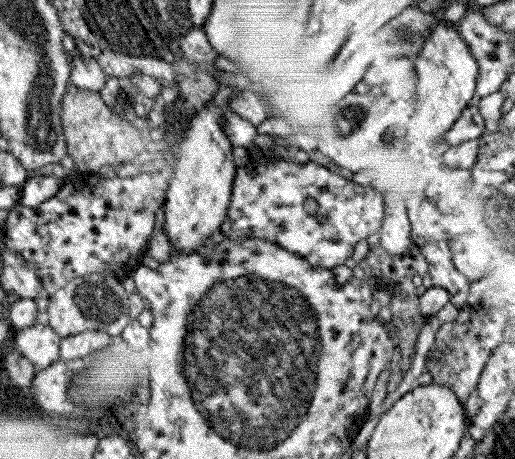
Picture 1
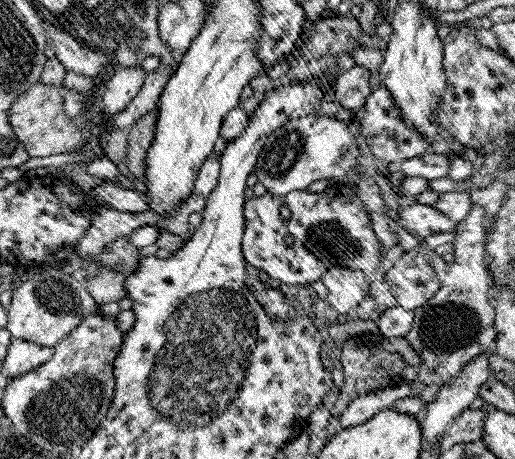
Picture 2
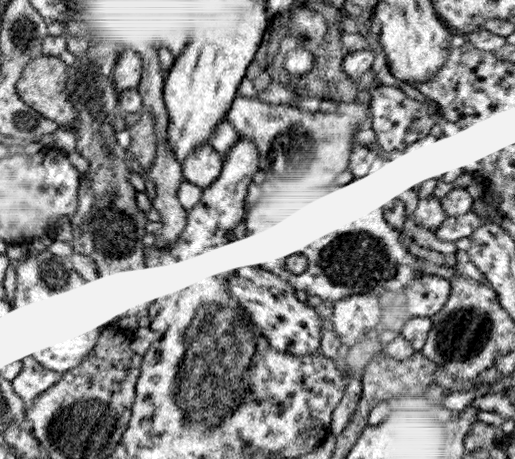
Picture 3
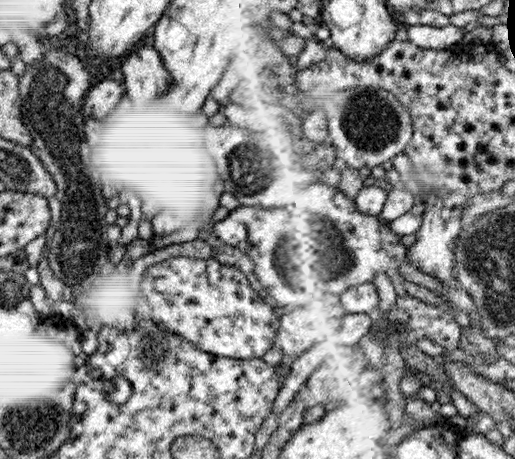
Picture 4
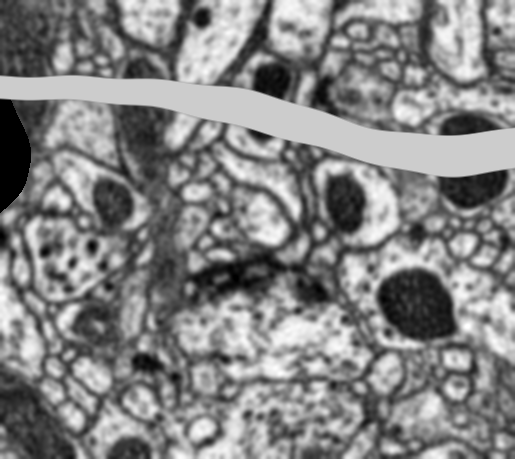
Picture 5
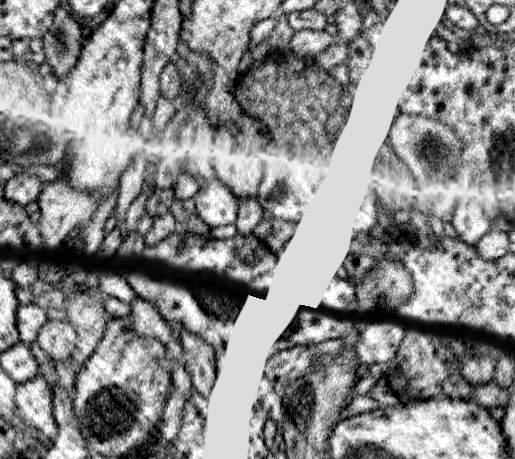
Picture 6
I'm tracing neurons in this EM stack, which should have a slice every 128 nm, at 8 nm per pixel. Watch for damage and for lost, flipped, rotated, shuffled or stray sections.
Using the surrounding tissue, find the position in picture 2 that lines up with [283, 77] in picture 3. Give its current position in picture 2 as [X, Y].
[287, 94]

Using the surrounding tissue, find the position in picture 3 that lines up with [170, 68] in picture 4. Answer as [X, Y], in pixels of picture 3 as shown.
[209, 36]

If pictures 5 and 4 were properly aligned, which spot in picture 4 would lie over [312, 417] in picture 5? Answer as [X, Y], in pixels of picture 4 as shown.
[227, 394]

